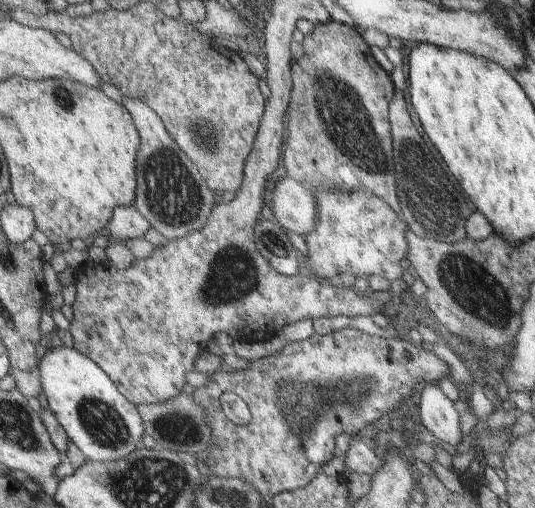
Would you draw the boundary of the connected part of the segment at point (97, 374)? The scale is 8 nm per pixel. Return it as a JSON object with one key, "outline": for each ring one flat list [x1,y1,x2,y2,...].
{"outline":[[59,343,42,352,39,371,48,407,87,459,100,462,122,460,143,447,141,439,146,427,138,405,118,388,118,384,90,356,76,347]]}

